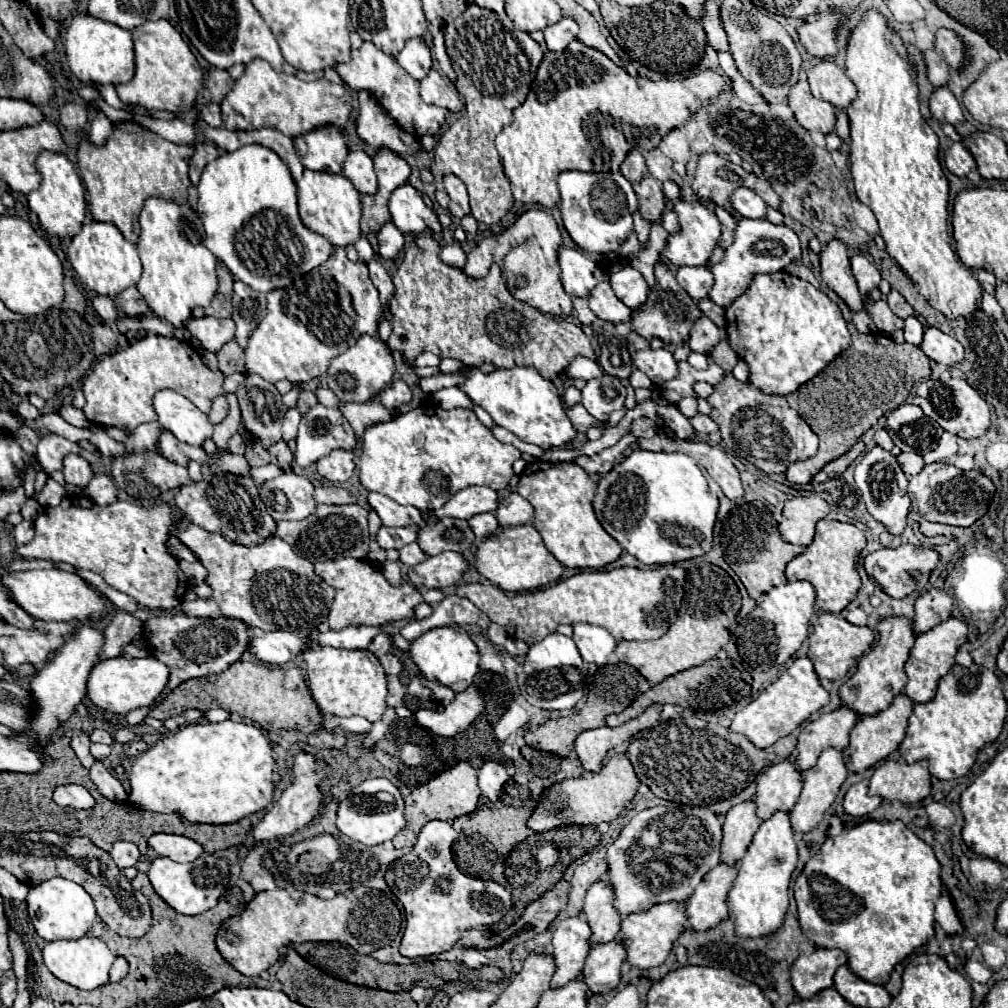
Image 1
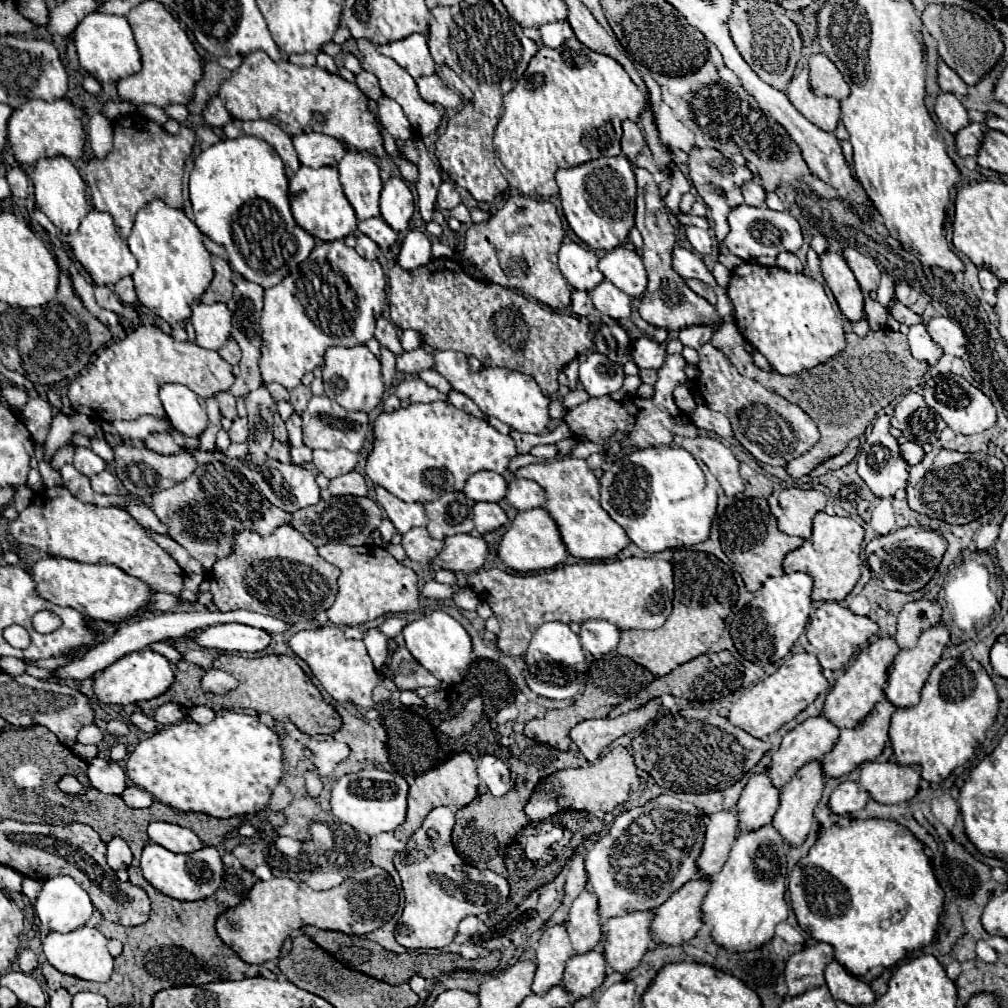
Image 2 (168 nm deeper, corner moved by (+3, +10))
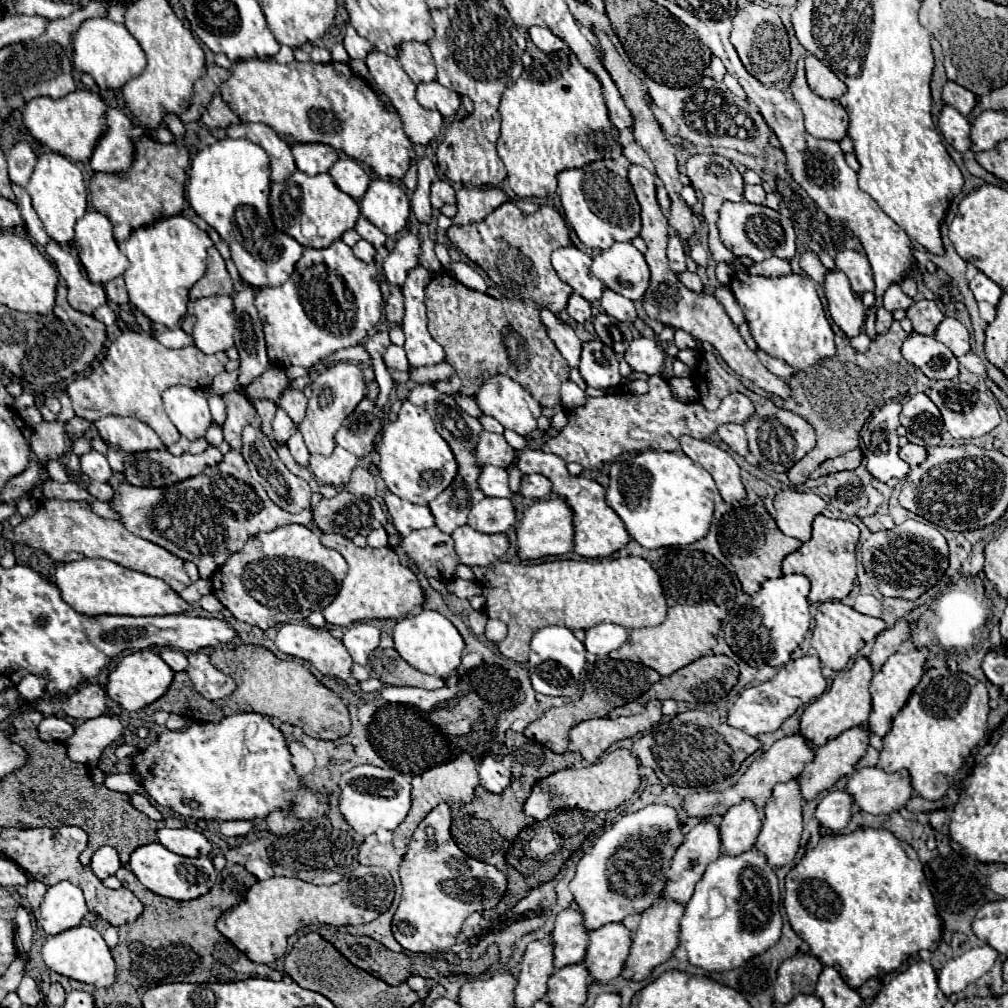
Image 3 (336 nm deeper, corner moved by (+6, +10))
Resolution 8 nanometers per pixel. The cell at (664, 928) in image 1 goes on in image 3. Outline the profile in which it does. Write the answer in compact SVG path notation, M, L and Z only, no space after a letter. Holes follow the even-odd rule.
M621 922L591 930L585 956L585 966L589 974L601 984L617 978L623 972L631 942L631 930L627 930Z

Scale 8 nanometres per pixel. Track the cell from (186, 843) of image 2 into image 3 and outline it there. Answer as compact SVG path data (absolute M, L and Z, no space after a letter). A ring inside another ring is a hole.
M161 828L157 840L179 856L207 856L211 852L209 840L195 828Z

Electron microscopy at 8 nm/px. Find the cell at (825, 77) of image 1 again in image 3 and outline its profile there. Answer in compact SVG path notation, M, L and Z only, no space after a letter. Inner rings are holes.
M813 54L805 58L807 82L809 88L821 98L841 98L847 92L847 86Z

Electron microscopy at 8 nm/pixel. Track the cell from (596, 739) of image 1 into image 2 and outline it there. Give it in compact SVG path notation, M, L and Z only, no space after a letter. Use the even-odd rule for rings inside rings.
M650 700L642 708L622 714L618 718L602 718L602 720L584 720L570 730L570 738L578 744L580 752L586 760L598 760L600 752L610 746L616 738L642 730L648 722L652 722L658 714L658 702Z

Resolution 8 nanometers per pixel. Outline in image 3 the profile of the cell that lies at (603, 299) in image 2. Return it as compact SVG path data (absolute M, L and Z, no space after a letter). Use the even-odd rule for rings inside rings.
M605 288L601 300L599 300L599 306L613 318L621 320L621 322L633 322L637 318L637 312L635 312L635 306L631 300L623 298L621 294L615 294L613 290Z

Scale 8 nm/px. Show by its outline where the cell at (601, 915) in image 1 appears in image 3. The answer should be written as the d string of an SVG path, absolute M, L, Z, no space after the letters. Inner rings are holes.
M575 904L557 914L551 938L555 944L557 968L581 962L585 958L589 930L583 926L583 912Z

